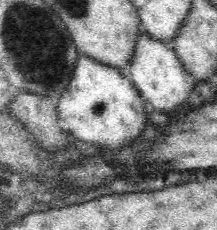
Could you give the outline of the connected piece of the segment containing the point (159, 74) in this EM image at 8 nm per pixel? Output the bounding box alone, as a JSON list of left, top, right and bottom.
[126,30,196,113]

